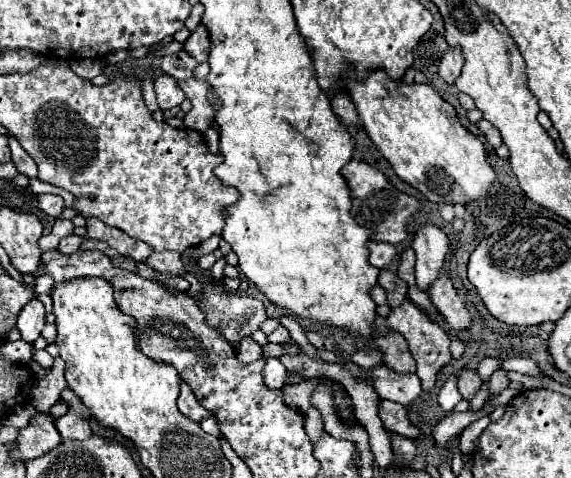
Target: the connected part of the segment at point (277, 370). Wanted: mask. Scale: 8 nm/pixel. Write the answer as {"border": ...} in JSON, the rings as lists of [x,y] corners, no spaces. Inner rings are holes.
{"border":[[[267,358],[263,378],[265,378],[265,384],[269,384],[269,388],[285,386],[285,366],[281,364],[279,358]]]}

